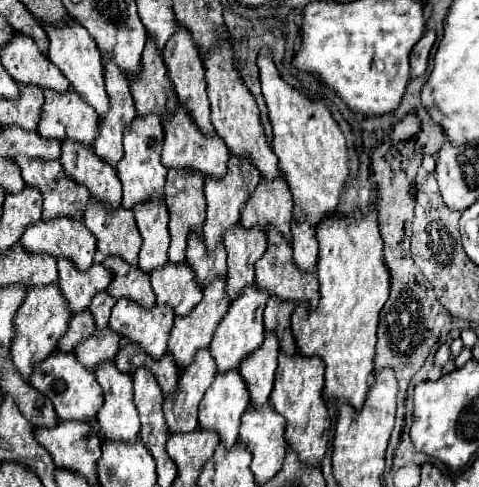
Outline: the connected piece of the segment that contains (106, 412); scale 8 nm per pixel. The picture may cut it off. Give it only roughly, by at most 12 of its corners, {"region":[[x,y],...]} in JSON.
{"region":[[100,363],[100,441],[134,443],[132,377]]}

